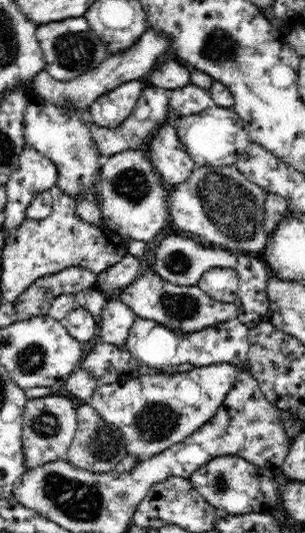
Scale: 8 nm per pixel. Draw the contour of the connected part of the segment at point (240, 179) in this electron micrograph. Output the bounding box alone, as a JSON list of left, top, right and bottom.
[168,166,268,255]

